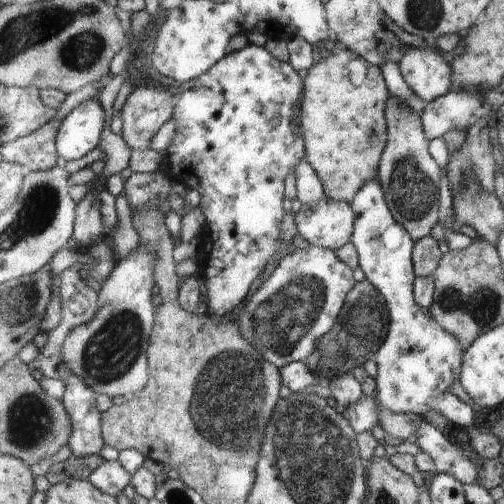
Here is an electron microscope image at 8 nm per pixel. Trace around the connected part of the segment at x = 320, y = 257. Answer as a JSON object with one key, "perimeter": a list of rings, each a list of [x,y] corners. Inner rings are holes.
{"perimeter":[[[309,244],[305,248],[294,248],[294,252],[286,254],[286,256],[281,259],[280,264],[278,264],[267,280],[260,284],[258,290],[256,290],[252,296],[248,296],[248,301],[246,302],[243,310],[232,318],[231,321],[240,322],[240,326],[242,326],[242,332],[244,332],[246,340],[250,341],[251,344],[263,354],[264,360],[282,370],[290,363],[295,363],[296,361],[306,361],[309,356],[312,356],[317,352],[317,347],[319,346],[320,340],[329,331],[331,331],[333,327],[335,327],[336,320],[339,319],[340,312],[343,311],[347,297],[350,295],[351,289],[355,287],[356,284],[357,282],[354,280],[353,271],[348,268],[344,262],[338,260],[338,256],[336,256],[335,252],[331,249],[320,248],[312,244]]]}

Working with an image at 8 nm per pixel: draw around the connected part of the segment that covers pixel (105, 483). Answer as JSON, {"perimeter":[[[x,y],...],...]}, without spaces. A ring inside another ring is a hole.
{"perimeter":[[[106,461],[88,478],[97,488],[114,497],[120,497],[126,486],[132,484],[133,475],[119,461]]]}

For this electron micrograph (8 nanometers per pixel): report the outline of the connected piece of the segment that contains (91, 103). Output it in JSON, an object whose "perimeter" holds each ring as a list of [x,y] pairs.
{"perimeter":[[[90,99],[63,122],[57,140],[59,154],[63,161],[83,161],[103,143],[108,114],[100,102]]]}

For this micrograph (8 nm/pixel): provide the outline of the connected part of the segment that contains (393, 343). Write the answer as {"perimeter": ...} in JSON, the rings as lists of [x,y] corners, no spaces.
{"perimeter":[[[377,179],[364,184],[363,189],[349,204],[355,212],[355,232],[352,234],[351,244],[354,244],[356,248],[359,267],[364,271],[365,279],[370,281],[388,302],[392,322],[390,322],[390,332],[388,332],[386,340],[382,342],[378,351],[373,355],[373,359],[378,365],[378,372],[374,377],[376,396],[363,394],[360,402],[356,402],[353,406],[344,410],[344,416],[348,418],[356,432],[362,433],[371,432],[375,425],[380,424],[384,412],[392,412],[392,414],[413,413],[423,418],[427,411],[435,410],[448,419],[452,426],[466,431],[473,424],[472,417],[475,408],[464,404],[456,394],[452,394],[448,390],[448,386],[454,384],[454,380],[462,371],[463,344],[458,337],[452,336],[431,316],[429,309],[420,308],[415,301],[414,283],[417,277],[412,261],[412,250],[415,248],[415,242],[411,240],[407,230],[395,220],[390,206],[387,205],[383,186]]]}

